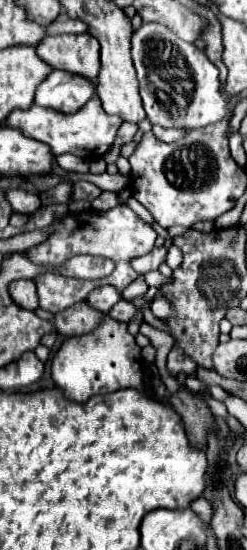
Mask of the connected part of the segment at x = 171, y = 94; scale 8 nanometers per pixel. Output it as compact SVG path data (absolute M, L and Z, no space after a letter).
M143 23L133 33L131 45L139 93L153 125L191 129L217 123L231 113L231 107L219 93L219 69L209 61L203 49L179 39L161 23Z

